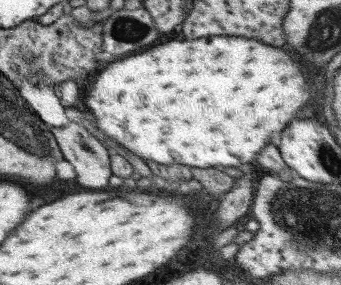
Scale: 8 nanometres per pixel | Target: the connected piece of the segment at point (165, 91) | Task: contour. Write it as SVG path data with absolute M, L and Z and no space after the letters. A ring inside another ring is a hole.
M213 36L205 38L196 38L193 40L172 40L167 43L155 45L135 52L134 54L127 54L123 56L123 60L112 61L105 68L100 70L99 78L95 76L95 80L89 84L89 88L85 88L85 102L84 107L87 113L93 116L95 126L109 138L115 140L117 144L123 146L125 150L129 150L131 154L139 156L141 160L151 160L157 164L185 164L185 166L195 166L195 168L211 168L211 166L233 166L240 168L241 164L253 162L255 154L269 142L269 134L283 130L289 122L289 118L293 118L303 104L309 102L309 82L307 82L307 74L303 70L303 66L285 50L281 48L273 48L273 46L265 46L265 44L257 44L251 42L247 38L225 38L225 36Z

